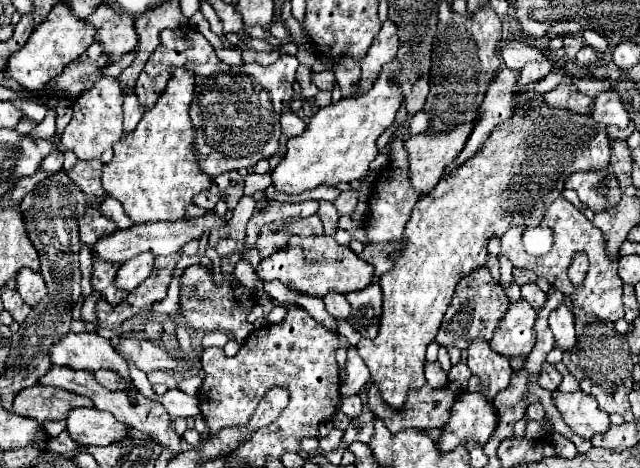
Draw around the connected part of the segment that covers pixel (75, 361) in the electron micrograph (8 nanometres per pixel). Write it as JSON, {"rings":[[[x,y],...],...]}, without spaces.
{"rings":[[[66,333],[52,349],[48,357],[54,365],[64,365],[70,369],[110,369],[130,383],[126,361],[112,349],[110,341],[96,333]]]}

